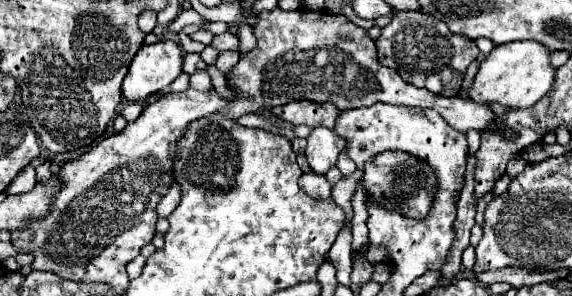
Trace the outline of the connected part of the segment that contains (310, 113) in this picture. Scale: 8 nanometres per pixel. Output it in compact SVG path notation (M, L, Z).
M297 100L297 102L289 102L285 106L271 108L271 114L293 126L305 124L309 128L317 128L317 126L335 128L335 122L341 112L331 102L319 104L319 102L309 102L309 100Z

